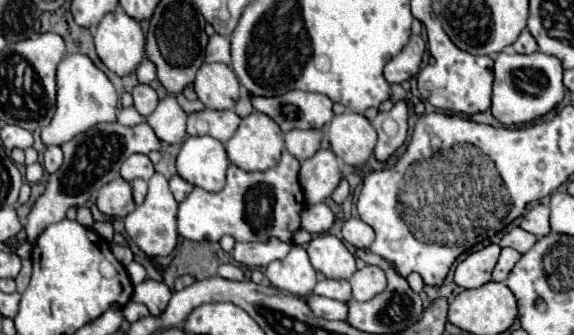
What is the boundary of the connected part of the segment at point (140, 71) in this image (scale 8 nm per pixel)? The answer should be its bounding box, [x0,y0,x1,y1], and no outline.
[137,58,155,84]

